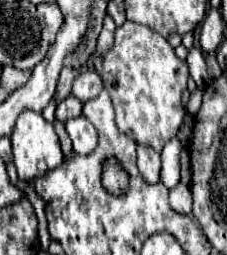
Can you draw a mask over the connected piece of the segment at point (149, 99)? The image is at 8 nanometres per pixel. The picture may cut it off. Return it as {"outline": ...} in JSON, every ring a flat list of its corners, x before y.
{"outline":[[126,21,116,29,114,47,104,53,102,81,112,97,118,129,130,131,136,143,150,145,160,153,184,121,180,95,188,81,188,67,174,55,170,43,154,29]]}

